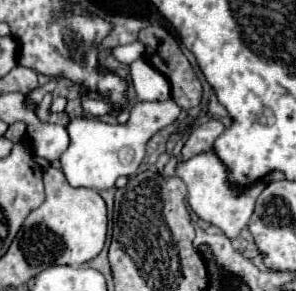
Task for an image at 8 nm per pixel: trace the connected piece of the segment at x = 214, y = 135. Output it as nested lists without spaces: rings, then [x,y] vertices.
[[[210,119],[198,129],[194,129],[182,147],[180,159],[188,161],[198,153],[214,153],[214,141],[224,133],[224,129],[226,127],[222,125],[222,121],[216,121],[216,119]]]

